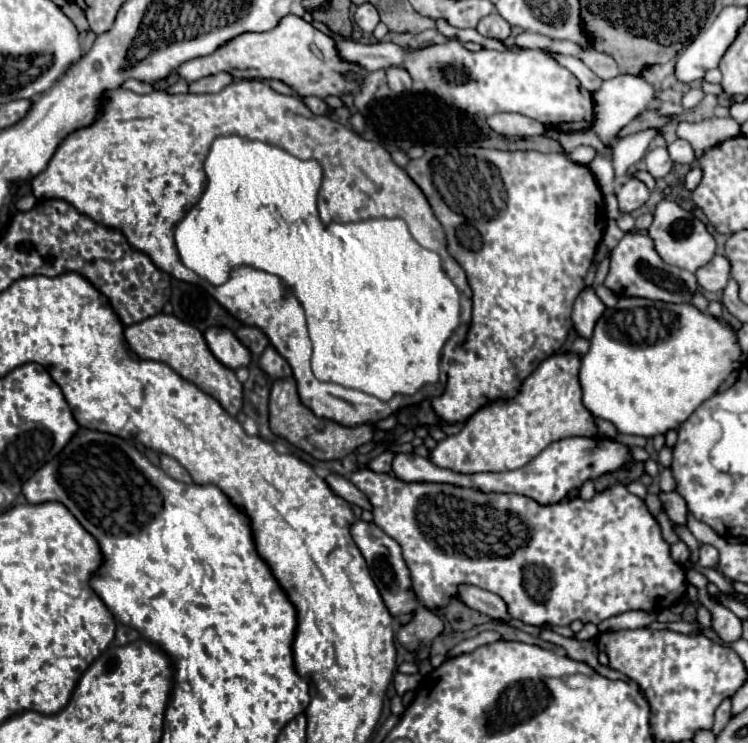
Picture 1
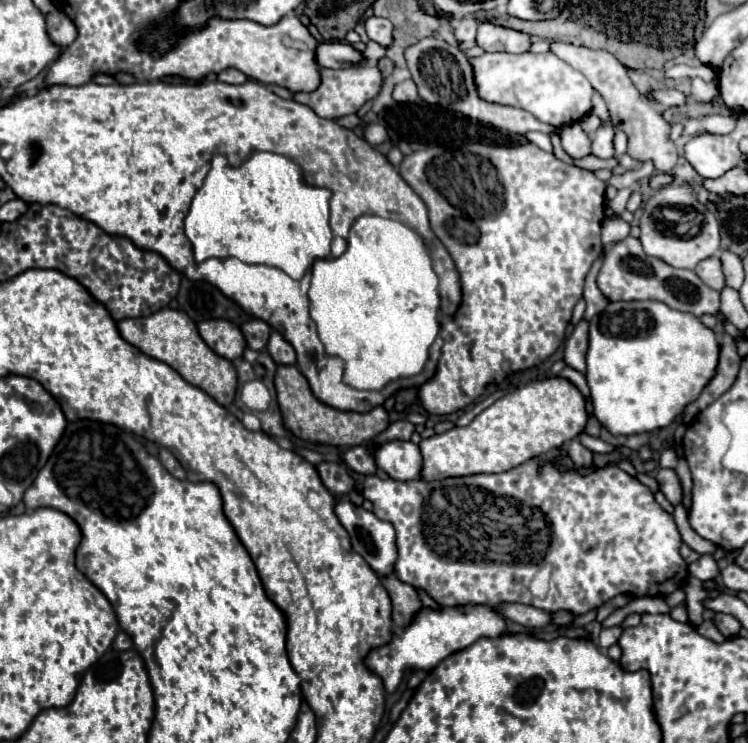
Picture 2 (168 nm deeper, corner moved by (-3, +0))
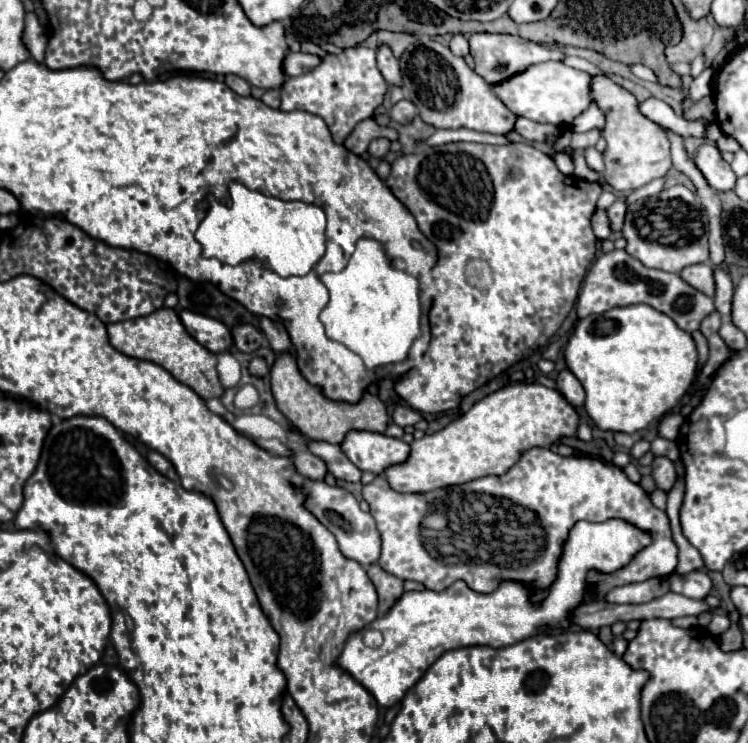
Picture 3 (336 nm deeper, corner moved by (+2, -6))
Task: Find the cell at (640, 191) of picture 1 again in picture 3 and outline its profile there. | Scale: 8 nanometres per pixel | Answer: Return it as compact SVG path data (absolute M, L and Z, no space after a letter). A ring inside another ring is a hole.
M617 200L609 210L607 210L607 216L611 220L611 228L613 230L621 230L623 226L623 220L625 220L625 214L627 214L627 204L623 200Z

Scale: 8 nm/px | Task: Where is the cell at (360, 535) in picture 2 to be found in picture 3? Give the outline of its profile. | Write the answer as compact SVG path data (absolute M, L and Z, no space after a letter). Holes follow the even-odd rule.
M307 478L301 480L299 486L307 494L305 506L337 538L343 556L359 562L363 568L367 568L367 566L371 566L371 564L375 564L379 560L379 544L381 544L381 540L379 540L379 532L375 528L375 520L373 520L373 516L369 512L363 512L359 508L359 502L355 500L355 496L349 490L329 486L325 482L313 482L313 480L307 480Z

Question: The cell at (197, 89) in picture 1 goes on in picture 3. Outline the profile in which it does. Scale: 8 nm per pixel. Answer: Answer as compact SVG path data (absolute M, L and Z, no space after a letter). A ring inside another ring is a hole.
M227 74L227 76L225 76L225 84L227 84L233 92L237 92L237 94L241 94L241 96L249 96L251 86L249 86L247 80L243 80L243 78L239 78L239 76L233 76L233 74Z

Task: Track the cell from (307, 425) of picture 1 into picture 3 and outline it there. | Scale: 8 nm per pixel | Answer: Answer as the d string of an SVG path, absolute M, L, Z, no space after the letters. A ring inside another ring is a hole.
M281 354L271 368L271 388L281 414L307 438L323 440L329 444L341 444L351 430L367 430L367 432L385 432L389 416L385 404L371 396L369 392L357 404L333 402L321 394L317 386L311 386L297 370L295 358L291 354Z

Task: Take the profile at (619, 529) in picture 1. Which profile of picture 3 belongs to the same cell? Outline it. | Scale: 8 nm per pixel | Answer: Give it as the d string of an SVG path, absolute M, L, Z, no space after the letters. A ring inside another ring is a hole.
M531 448L523 452L521 460L503 476L483 476L467 484L447 486L423 494L395 492L387 484L385 476L377 476L371 484L363 486L363 500L371 506L371 516L375 518L383 540L377 564L385 572L401 580L421 582L433 592L443 592L453 582L463 580L471 590L489 594L499 588L503 580L511 580L523 584L531 592L531 602L541 602L547 598L547 590L555 582L559 556L563 544L567 542L567 532L579 520L607 522L611 518L619 518L651 534L651 544L637 552L627 566L611 574L599 570L591 570L587 574L587 592L583 596L583 604L605 598L605 594L617 586L645 582L649 578L667 578L675 572L679 562L679 550L673 542L667 514L655 508L647 492L639 484L631 482L621 468L589 456L563 458L549 448Z

